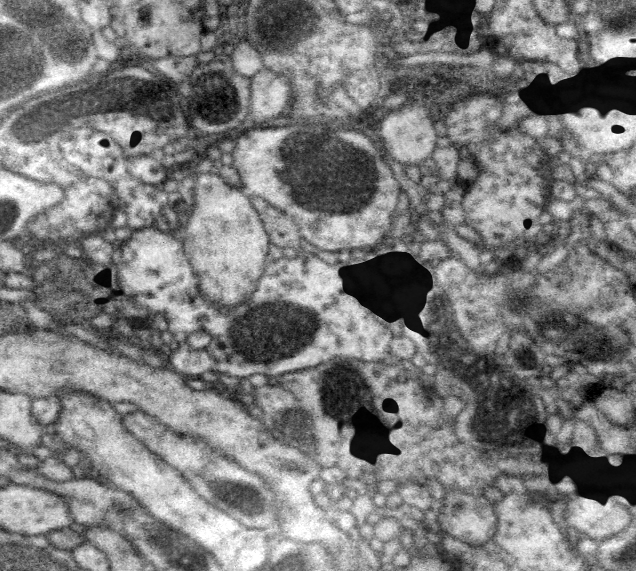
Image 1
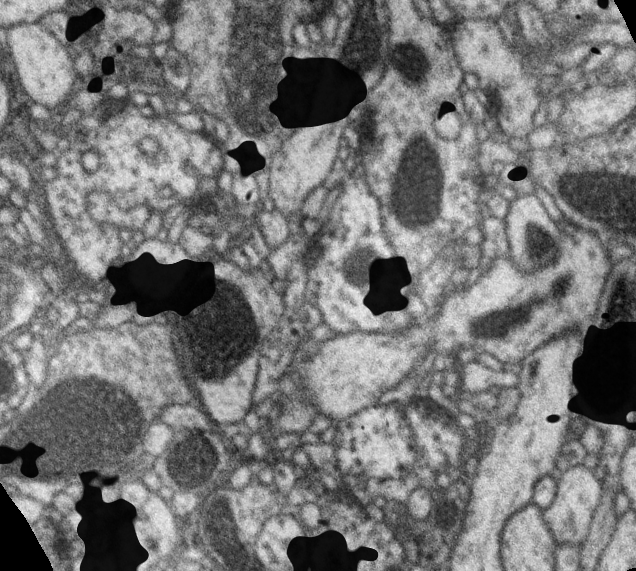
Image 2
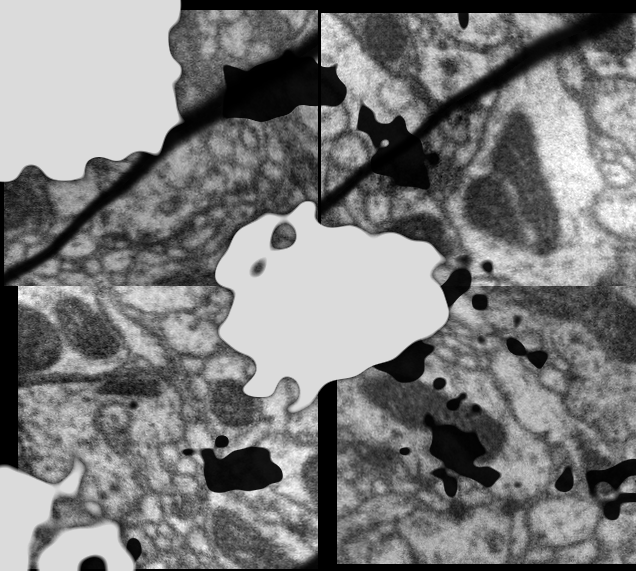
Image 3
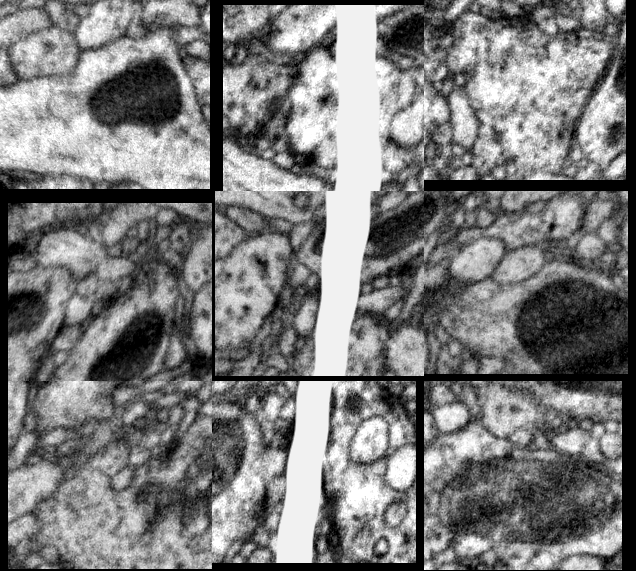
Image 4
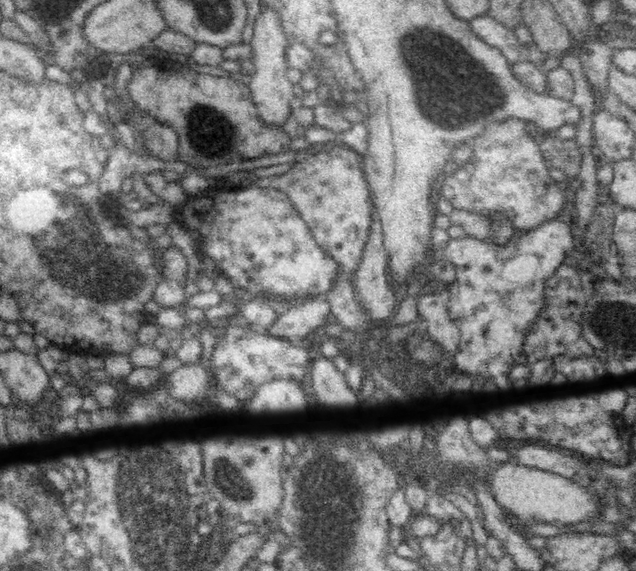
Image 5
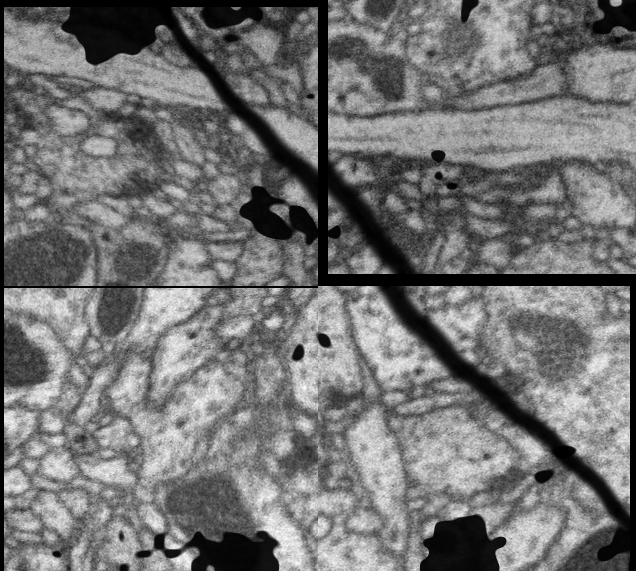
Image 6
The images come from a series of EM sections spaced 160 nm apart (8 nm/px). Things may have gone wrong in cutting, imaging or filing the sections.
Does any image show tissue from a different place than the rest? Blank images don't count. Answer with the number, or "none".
none

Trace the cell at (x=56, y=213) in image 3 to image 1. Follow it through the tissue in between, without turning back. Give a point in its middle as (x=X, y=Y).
(x=407, y=134)

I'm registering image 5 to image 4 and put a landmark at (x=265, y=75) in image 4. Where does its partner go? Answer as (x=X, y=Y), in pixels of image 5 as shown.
(x=524, y=195)

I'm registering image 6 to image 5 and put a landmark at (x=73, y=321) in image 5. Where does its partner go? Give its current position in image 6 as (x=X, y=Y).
(x=561, y=265)

